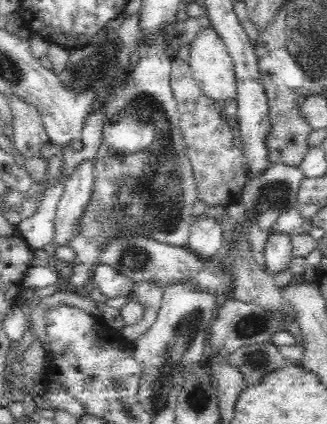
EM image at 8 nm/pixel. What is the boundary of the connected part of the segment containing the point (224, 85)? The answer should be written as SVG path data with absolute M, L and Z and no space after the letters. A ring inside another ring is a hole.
M211 26L200 28L188 48L192 78L214 100L235 98L235 70L224 39Z

